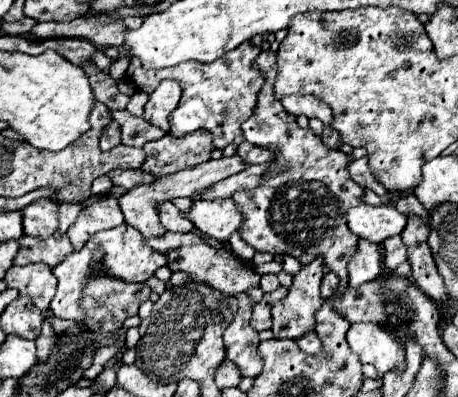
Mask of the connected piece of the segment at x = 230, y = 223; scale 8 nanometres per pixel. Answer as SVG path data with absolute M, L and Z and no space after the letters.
M232 198L228 200L194 200L190 210L184 214L202 234L226 242L232 232L242 224L242 214L238 212Z

